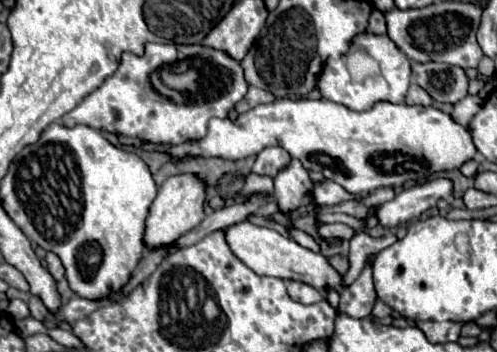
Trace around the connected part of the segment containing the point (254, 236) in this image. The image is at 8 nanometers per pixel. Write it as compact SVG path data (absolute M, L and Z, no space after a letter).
M243 221L243 223L237 223L235 227L225 229L225 235L227 235L227 243L229 243L231 251L247 267L251 267L259 275L273 275L273 277L279 277L279 279L301 281L301 283L307 283L307 285L311 285L319 291L337 291L339 293L339 291L345 289L343 275L337 273L323 255L301 247L293 239L279 235L273 229L257 227L251 221Z

